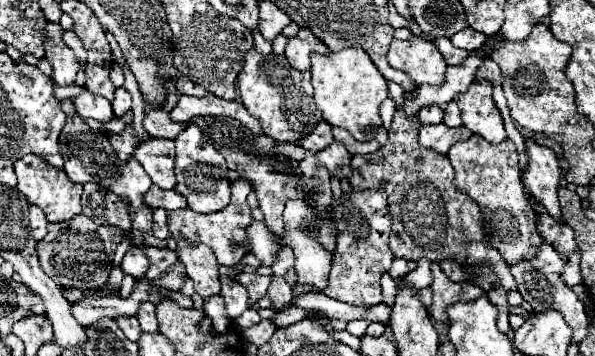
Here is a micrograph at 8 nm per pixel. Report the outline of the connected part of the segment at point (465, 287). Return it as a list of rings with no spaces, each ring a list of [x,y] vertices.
[[[438,263],[430,265],[434,281],[430,285],[432,289],[432,307],[430,307],[430,315],[438,321],[438,323],[448,323],[448,315],[446,315],[446,307],[450,303],[458,303],[464,299],[478,299],[484,295],[484,291],[480,291],[480,287],[472,285],[472,283],[454,283],[450,281],[444,271],[440,269]]]

